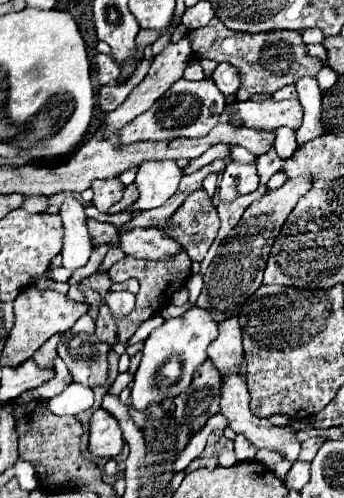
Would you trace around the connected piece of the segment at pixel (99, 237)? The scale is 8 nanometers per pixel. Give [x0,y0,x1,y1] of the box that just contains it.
[86,218,118,246]

